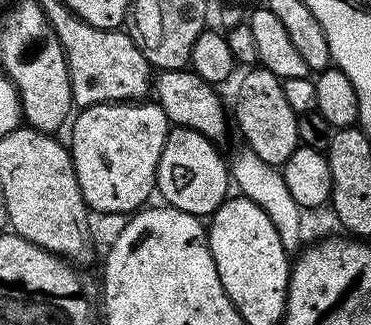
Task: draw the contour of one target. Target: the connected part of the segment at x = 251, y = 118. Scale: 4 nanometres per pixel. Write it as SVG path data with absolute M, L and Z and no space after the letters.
M258 66L238 84L238 101L234 104L234 116L242 131L244 144L255 151L266 163L281 166L300 147L298 138L299 113L288 106L284 98L282 81L268 69Z

